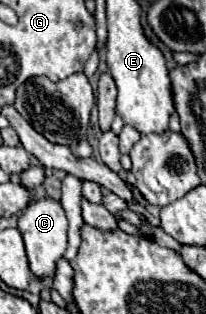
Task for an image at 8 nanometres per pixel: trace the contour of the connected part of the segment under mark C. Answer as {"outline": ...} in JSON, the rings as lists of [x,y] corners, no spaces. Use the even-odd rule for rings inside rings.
{"outline":[[[43,197],[43,199],[31,201],[27,205],[27,209],[21,213],[21,217],[17,221],[17,229],[23,235],[30,270],[35,275],[51,277],[55,271],[55,263],[63,257],[65,247],[67,247],[67,217],[65,217],[61,203],[55,201],[53,197]]]}

